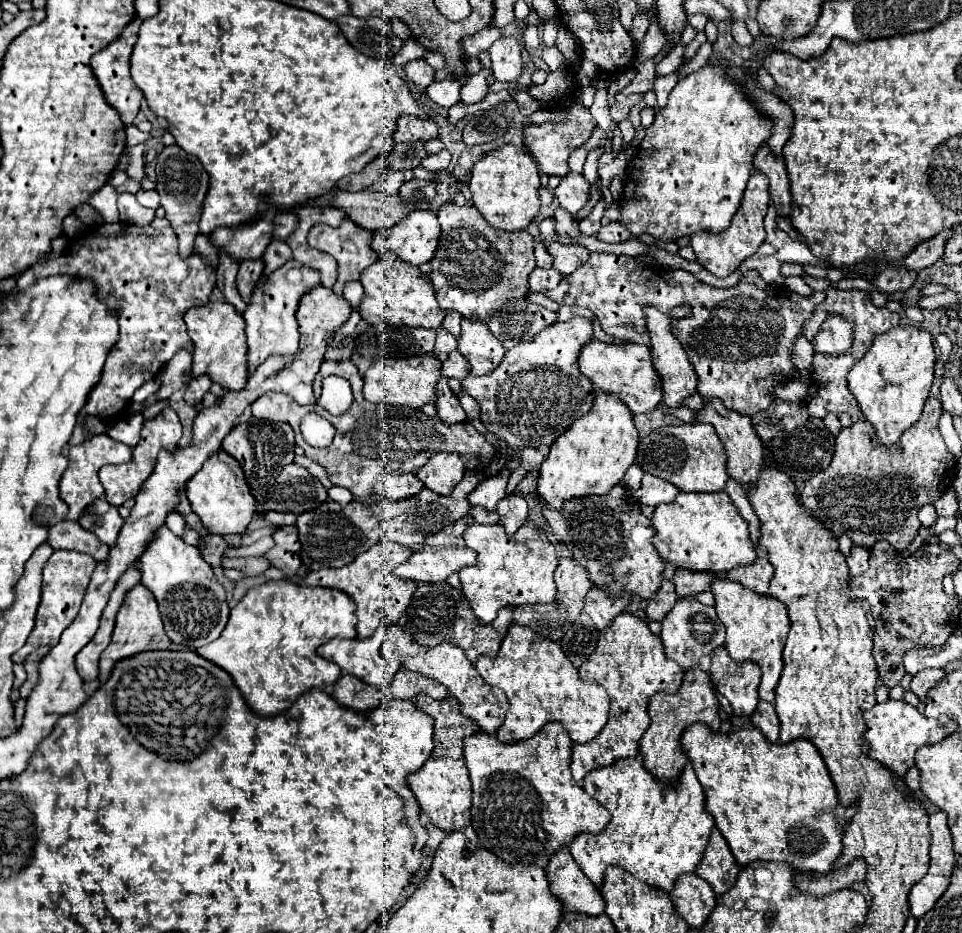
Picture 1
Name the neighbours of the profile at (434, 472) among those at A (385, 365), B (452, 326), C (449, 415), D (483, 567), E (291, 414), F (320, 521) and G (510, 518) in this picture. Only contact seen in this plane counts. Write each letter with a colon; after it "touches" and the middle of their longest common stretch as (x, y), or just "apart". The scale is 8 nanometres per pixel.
A: apart
B: apart
C: apart
D: apart
E: touches (445, 452)
F: touches (451, 492)
G: apart

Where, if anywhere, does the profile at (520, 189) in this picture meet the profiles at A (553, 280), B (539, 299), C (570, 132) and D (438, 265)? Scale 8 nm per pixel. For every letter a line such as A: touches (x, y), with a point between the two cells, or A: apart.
A: apart
B: apart
C: touches (532, 156)
D: touches (493, 226)

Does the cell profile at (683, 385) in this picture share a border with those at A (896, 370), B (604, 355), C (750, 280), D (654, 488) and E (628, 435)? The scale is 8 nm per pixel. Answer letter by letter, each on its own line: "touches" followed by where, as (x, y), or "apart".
A: apart
B: touches (657, 374)
C: touches (685, 354)
D: apart
E: apart

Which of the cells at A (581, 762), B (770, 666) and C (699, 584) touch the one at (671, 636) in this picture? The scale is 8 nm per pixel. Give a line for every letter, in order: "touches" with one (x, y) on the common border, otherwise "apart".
A: touches (666, 656)
B: touches (721, 623)
C: touches (687, 596)

